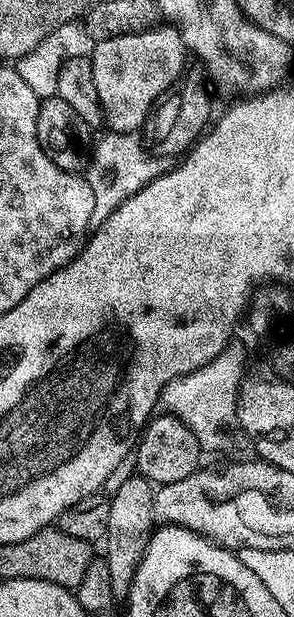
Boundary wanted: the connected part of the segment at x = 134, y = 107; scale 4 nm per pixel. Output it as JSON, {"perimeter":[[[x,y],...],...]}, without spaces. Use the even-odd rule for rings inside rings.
{"perimeter":[[[175,27],[148,29],[135,35],[119,35],[92,47],[95,87],[103,107],[105,125],[114,133],[137,133],[148,121],[153,106],[181,80],[186,68],[187,50]]]}

